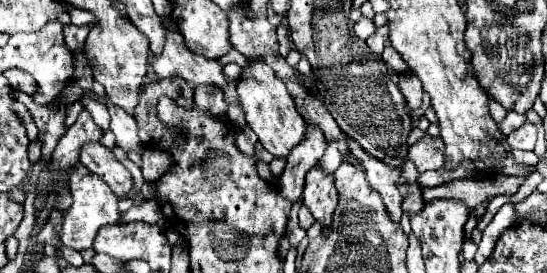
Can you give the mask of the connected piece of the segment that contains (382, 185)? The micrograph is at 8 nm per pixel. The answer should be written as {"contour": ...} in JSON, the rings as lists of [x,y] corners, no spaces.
{"contour":[[[349,139],[349,147],[351,147],[351,153],[353,157],[357,157],[361,161],[361,165],[365,167],[365,173],[367,173],[367,183],[369,187],[373,187],[373,191],[377,191],[385,203],[385,209],[389,211],[389,219],[393,219],[395,223],[401,221],[401,203],[403,203],[403,197],[395,185],[395,179],[399,177],[397,169],[391,169],[389,165],[385,165],[383,161],[377,161],[373,159],[371,155],[367,155],[355,141]]]}

